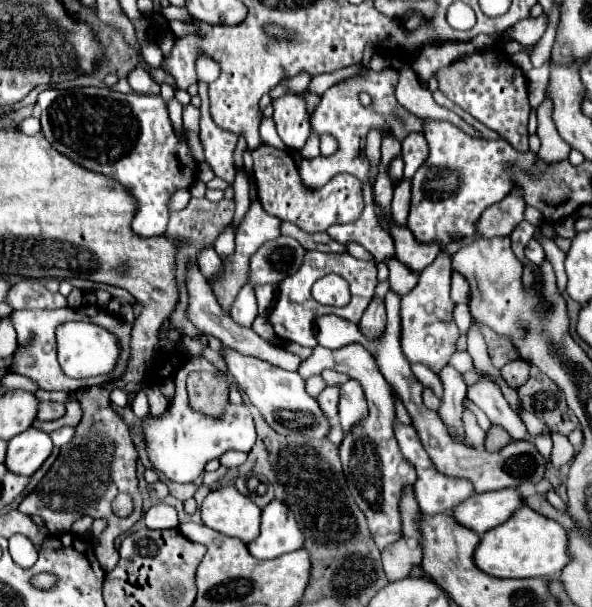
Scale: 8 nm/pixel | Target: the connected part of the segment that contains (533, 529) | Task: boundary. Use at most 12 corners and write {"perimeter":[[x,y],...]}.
{"perimeter":[[522,505],[482,535],[492,577],[554,579],[568,563],[560,523]]}

